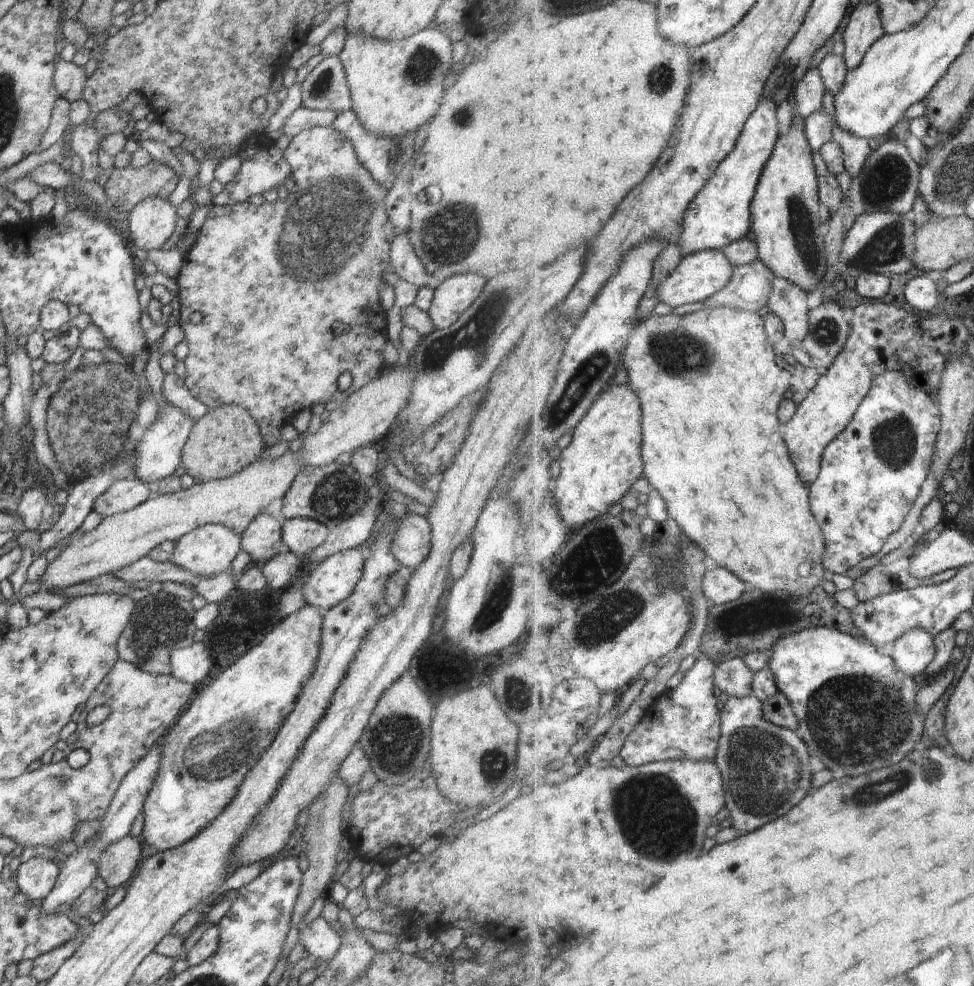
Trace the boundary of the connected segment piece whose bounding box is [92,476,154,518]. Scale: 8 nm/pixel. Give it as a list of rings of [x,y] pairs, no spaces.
[[[132,476],[112,484],[92,506],[92,511],[102,518],[132,510],[151,499],[154,486]]]

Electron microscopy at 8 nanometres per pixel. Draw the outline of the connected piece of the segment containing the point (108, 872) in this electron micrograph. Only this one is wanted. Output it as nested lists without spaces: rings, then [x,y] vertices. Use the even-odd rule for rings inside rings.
[[[130,835],[108,844],[108,848],[102,850],[98,862],[98,874],[110,891],[128,884],[135,875],[141,853],[141,841]]]

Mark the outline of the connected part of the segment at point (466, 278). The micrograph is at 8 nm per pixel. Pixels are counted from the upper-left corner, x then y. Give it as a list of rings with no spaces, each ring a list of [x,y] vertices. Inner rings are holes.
[[[475,273],[456,274],[440,282],[427,313],[434,328],[444,329],[457,322],[476,303],[484,286],[486,278]]]

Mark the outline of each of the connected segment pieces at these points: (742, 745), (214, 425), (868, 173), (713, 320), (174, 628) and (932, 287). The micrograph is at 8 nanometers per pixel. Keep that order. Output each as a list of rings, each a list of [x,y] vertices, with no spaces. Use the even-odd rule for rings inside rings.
[[[729,696],[723,709],[723,738],[717,764],[727,785],[727,808],[731,813],[732,826],[741,835],[758,831],[765,825],[788,815],[803,802],[814,790],[810,757],[809,745],[798,732],[779,728],[764,719],[764,704],[758,697]]]
[[[223,405],[209,412],[192,428],[192,433],[182,448],[181,465],[195,482],[206,483],[224,479],[243,470],[264,452],[263,438],[258,424],[246,408],[239,405]]]
[[[890,138],[870,154],[869,162],[859,177],[853,179],[851,189],[840,206],[840,209],[831,214],[827,235],[827,257],[831,263],[838,260],[842,253],[848,234],[856,225],[858,218],[872,212],[887,211],[900,215],[912,213],[916,198],[921,195],[921,173],[923,166],[920,166],[906,148],[904,142],[896,138]]]
[[[710,308],[685,316],[652,316],[635,329],[630,345],[623,356],[623,362],[628,370],[630,383],[639,393],[641,401],[644,400],[644,453],[645,474],[643,475],[660,493],[667,504],[669,519],[676,520],[684,533],[707,554],[711,564],[723,567],[738,574],[742,580],[754,584],[762,592],[778,592],[788,590],[788,593],[797,596],[810,596],[825,581],[827,566],[827,536],[823,526],[812,511],[811,488],[803,480],[795,460],[791,456],[784,434],[784,423],[779,413],[784,403],[786,392],[791,386],[798,383],[798,374],[790,373],[780,368],[776,362],[779,347],[772,345],[768,337],[765,318],[758,311],[746,311],[738,308]]]
[[[158,591],[135,599],[134,610],[128,624],[117,640],[116,650],[120,659],[135,664],[153,675],[171,674],[170,652],[193,643],[195,610],[190,602]]]
[[[926,273],[913,278],[907,284],[905,296],[912,309],[922,314],[930,314],[940,302],[938,298],[940,288],[938,288],[938,282]]]

